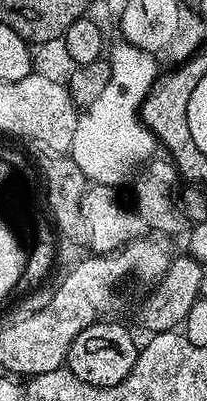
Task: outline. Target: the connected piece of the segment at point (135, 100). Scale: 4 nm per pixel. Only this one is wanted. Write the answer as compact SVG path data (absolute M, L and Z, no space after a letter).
M126 43L115 45L112 49L110 46L109 60L109 83L105 83L101 96L88 109L80 112L77 131L73 131L70 154L88 182L119 187L127 176L130 178L140 166L156 156L155 134L143 124L140 109L151 85L161 73L161 65L136 45Z

